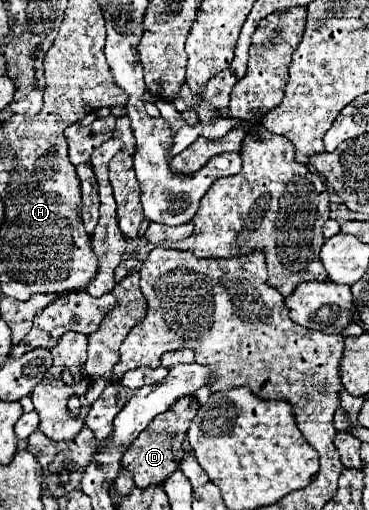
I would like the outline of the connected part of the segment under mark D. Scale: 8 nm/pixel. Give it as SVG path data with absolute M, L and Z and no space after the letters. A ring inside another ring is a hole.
M191 395L181 397L179 401L175 401L175 405L171 405L171 409L167 409L165 413L155 417L151 421L151 425L147 425L147 429L143 429L131 445L125 447L121 465L133 475L133 481L137 487L145 489L149 485L161 485L167 477L171 477L171 473L175 473L179 469L181 461L187 455L187 451L183 449L183 441L187 437L187 429L193 421L197 409L199 409L199 405L197 405L197 401L193 401Z

